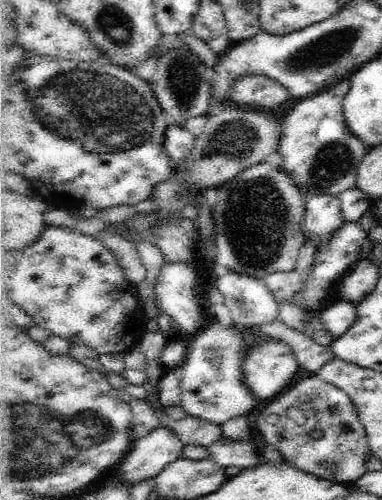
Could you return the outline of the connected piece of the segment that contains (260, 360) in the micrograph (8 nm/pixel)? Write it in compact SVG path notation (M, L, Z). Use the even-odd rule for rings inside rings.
M279 339L258 345L247 355L244 363L246 385L259 400L268 403L287 391L289 381L298 375L300 361L290 343Z

